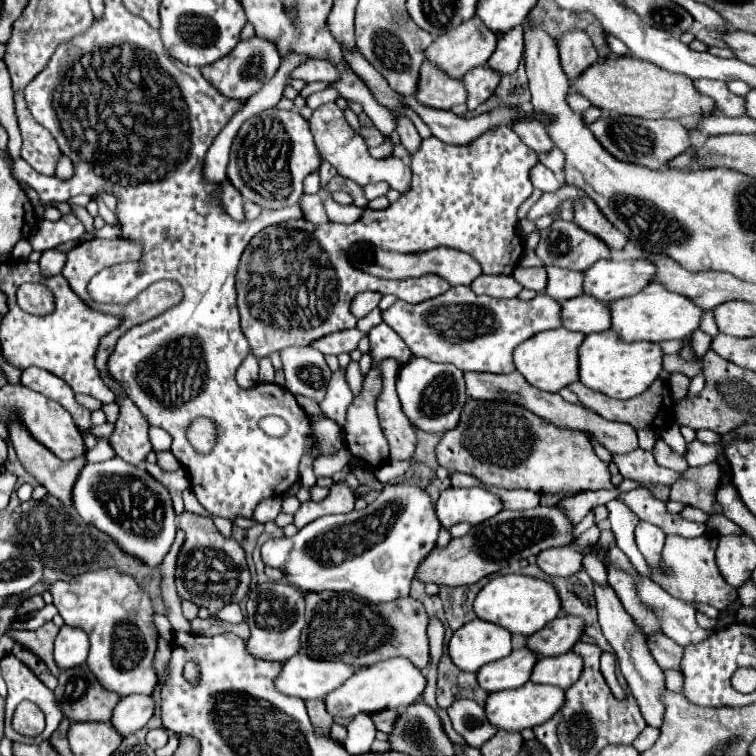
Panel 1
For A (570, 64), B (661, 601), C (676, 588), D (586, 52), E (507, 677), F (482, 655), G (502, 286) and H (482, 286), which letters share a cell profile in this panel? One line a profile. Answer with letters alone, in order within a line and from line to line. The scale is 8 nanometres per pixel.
A D
B
C
E
F
G H

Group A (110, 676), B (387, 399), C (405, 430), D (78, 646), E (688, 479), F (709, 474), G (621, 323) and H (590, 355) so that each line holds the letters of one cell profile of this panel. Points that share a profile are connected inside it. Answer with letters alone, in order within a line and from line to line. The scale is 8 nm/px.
A
B C
D
E F
G
H

